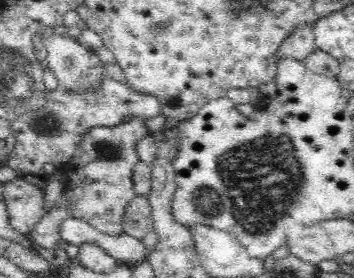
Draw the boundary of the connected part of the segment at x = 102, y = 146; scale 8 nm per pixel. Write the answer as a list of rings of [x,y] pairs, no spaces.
[[[134,116],[124,118],[116,126],[95,126],[88,134],[84,134],[82,140],[76,144],[74,156],[60,168],[67,178],[60,198],[69,200],[72,216],[84,219],[98,231],[108,235],[124,231],[122,217],[126,207],[135,197],[133,173],[139,161],[136,146],[138,146],[138,141],[146,136],[151,136],[146,128],[146,119]]]

